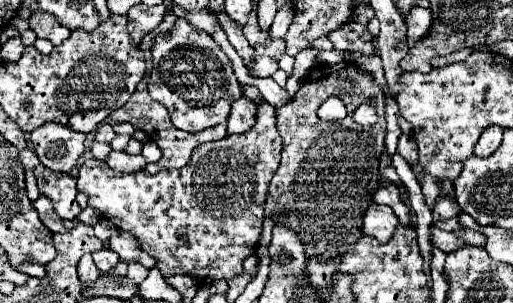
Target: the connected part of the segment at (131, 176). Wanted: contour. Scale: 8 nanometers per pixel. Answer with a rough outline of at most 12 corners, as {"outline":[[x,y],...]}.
{"outline":[[255,86],[249,134],[179,170],[115,172],[77,190],[163,276],[229,280],[259,244],[281,160]]}

